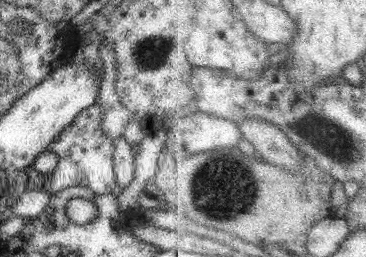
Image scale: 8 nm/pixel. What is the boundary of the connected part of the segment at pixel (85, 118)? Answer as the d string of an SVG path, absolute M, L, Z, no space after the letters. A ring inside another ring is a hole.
M94 104L76 116L74 123L68 126L60 137L47 150L58 157L58 164L53 172L42 174L44 190L60 192L72 186L88 186L96 194L103 195L118 192L115 177L113 153L114 142L102 131L102 109Z

